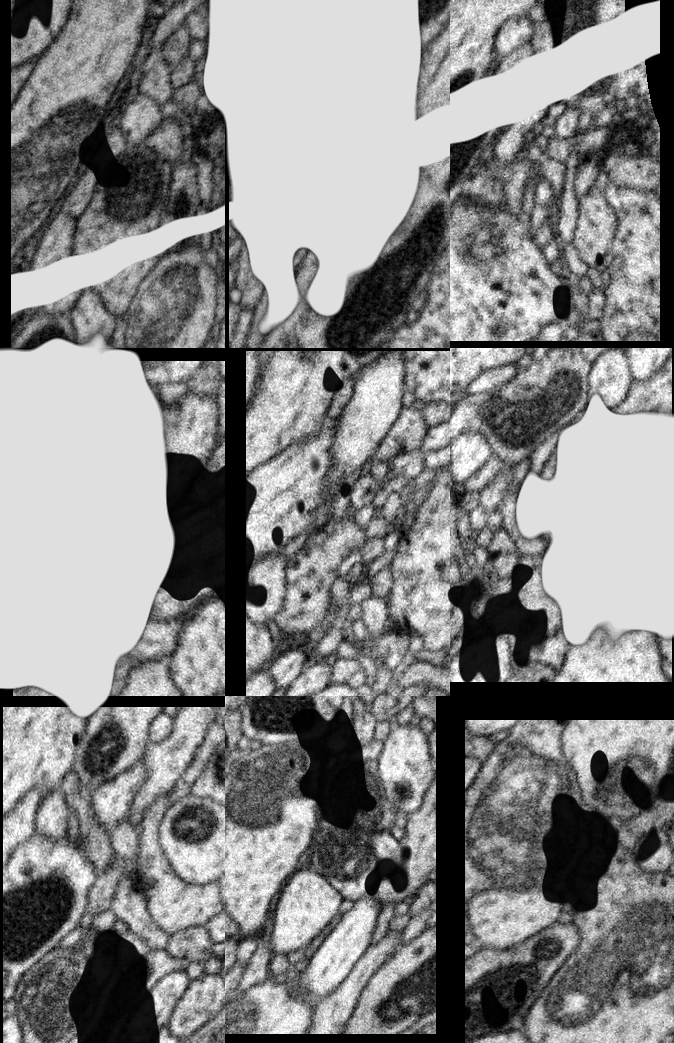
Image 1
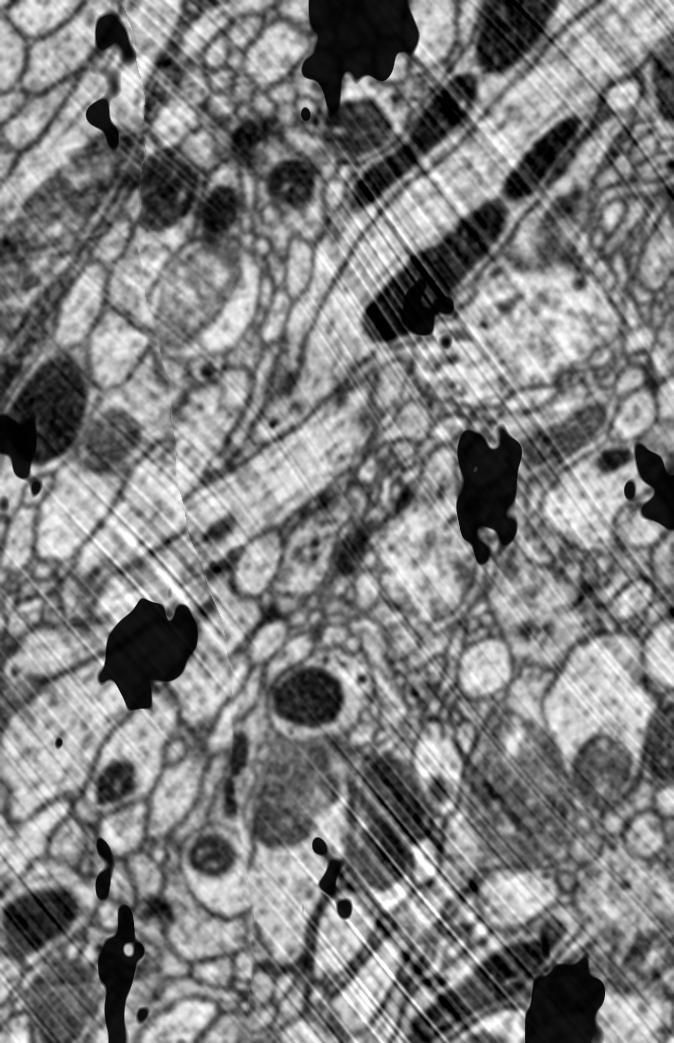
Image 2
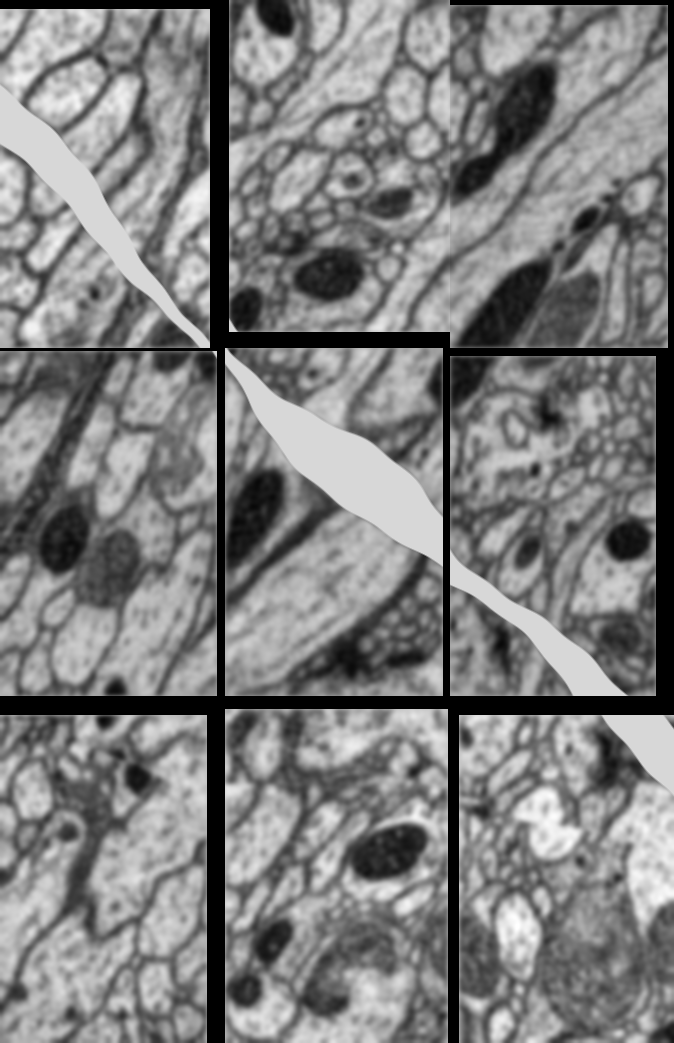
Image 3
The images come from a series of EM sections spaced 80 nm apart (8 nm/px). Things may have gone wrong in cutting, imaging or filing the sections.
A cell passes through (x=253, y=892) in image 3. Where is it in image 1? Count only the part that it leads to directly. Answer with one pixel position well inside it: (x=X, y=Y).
(x=257, y=690)

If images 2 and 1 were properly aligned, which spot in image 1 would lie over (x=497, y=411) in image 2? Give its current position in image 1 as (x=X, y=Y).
(x=474, y=394)

